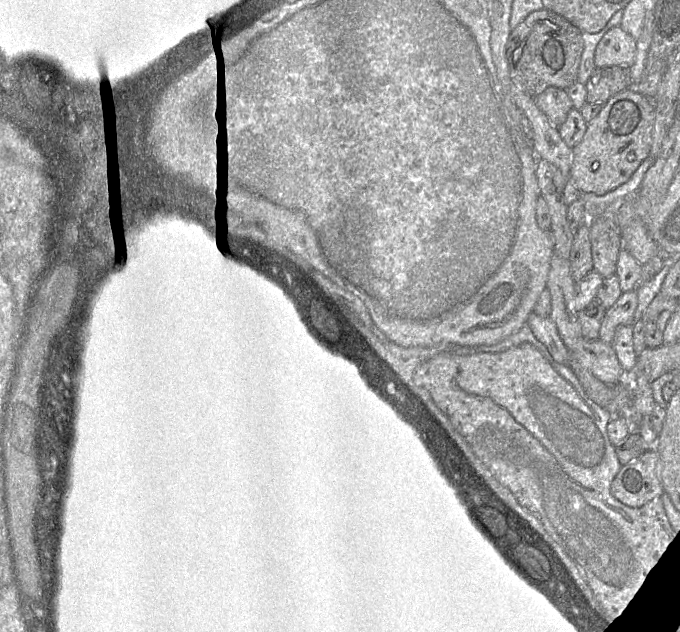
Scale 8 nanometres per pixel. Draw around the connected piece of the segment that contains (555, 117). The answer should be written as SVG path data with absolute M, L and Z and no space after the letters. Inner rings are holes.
M548 87L535 96L534 101L556 127L565 122L568 113L573 108L572 100L567 91L557 87Z

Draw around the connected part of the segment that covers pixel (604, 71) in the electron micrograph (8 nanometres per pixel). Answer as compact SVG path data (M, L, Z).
M620 66L596 67L585 84L587 103L605 103L615 94L628 89L631 85L628 69Z

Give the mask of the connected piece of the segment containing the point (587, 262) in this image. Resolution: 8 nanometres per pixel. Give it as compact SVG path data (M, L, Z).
M584 224L575 233L569 260L575 282L594 270L589 224Z

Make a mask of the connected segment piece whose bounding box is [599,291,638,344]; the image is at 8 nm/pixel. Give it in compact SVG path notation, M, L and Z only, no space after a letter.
M636 291L624 292L617 302L606 310L599 339L607 344L613 344L618 328L633 324L637 307L638 296Z

